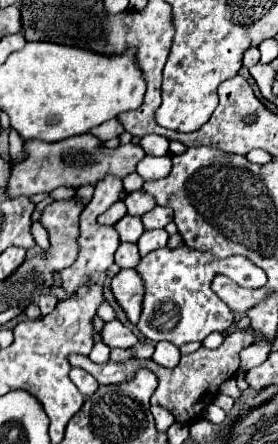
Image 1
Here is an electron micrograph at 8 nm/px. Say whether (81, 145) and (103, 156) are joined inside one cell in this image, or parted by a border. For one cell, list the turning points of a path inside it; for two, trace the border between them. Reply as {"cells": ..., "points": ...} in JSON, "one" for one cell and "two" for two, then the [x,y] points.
{"cells":"one","points":[[92,151]]}

